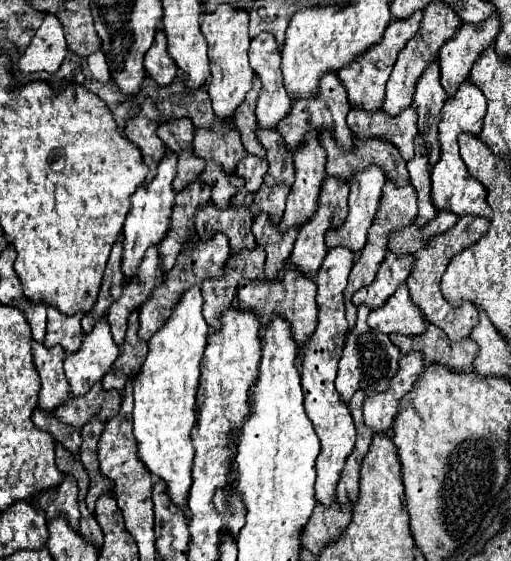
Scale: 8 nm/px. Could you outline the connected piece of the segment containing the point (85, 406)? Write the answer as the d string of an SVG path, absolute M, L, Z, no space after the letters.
M96 383L88 391L88 395L80 399L70 397L68 407L60 407L60 411L56 411L56 419L66 425L72 425L76 431L82 431L82 427L94 417L98 417L102 423L116 417L120 405L122 397L118 391L102 391L102 385Z

